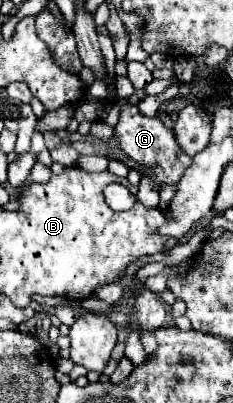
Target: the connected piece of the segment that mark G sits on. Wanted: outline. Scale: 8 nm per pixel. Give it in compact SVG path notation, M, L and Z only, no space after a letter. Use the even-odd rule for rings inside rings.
M124 106L120 110L120 120L114 126L114 130L116 130L114 138L116 138L118 148L124 150L138 164L144 164L154 170L154 174L152 172L146 172L146 174L156 184L156 188L160 188L160 184L176 184L182 178L184 170L192 164L192 158L188 158L180 150L174 134L170 130L166 130L166 126L158 118L142 116L136 106Z

